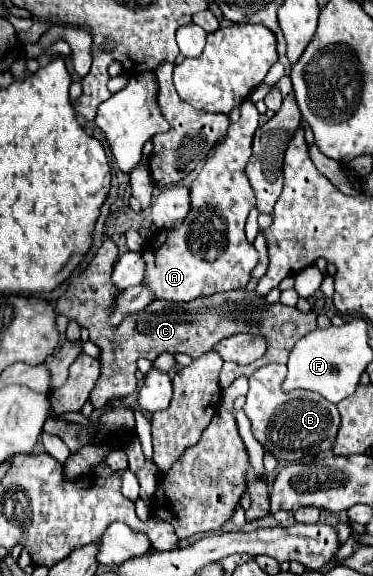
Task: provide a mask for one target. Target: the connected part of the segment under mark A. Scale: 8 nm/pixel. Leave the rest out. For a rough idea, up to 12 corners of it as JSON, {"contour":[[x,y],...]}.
{"contour":[[251,100],[189,186],[189,216],[143,250],[155,300],[245,288]]}

